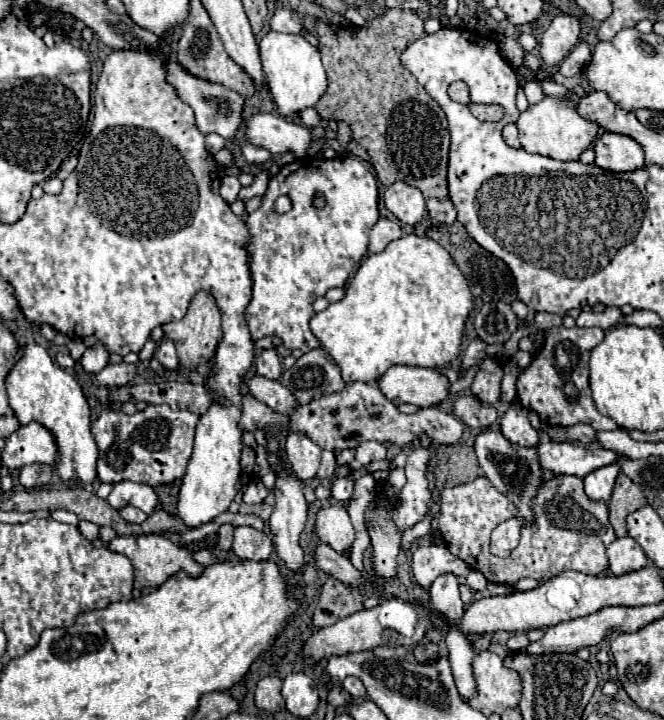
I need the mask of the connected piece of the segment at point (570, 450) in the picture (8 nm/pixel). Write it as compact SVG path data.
M571 442L537 444L539 466L553 474L587 476L589 472L617 462L617 452L605 448L583 448Z

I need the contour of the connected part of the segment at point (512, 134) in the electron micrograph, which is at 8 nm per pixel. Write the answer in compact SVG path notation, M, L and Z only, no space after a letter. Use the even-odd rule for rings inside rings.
M505 124L505 128L503 128L503 140L509 146L513 146L513 148L521 148L521 144L519 144L519 132L517 132L515 124Z

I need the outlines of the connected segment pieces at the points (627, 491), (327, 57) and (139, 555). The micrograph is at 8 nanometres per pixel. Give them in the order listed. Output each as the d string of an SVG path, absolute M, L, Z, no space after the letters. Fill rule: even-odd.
M619 474L613 494L609 498L609 522L615 528L617 536L627 536L627 526L625 526L627 514L643 508L645 504L647 500L643 492L625 474Z
M391 8L381 18L367 20L361 28L349 28L347 30L333 30L331 24L323 20L315 20L315 32L319 40L319 52L323 66L327 70L327 92L321 96L321 100L315 104L315 110L321 120L335 120L345 122L351 128L351 138L361 144L367 154L371 156L373 168L377 172L377 178L383 186L391 186L399 180L411 184L413 188L419 188L425 198L447 198L447 154L449 154L449 128L443 108L425 92L423 86L415 80L411 72L407 72L397 56L403 48L423 36L423 18L417 10L403 10L403 8Z
M115 536L109 542L109 550L119 552L123 556L127 556L135 568L135 588L159 588L165 580L169 580L171 576L175 576L179 570L187 572L189 576L201 576L203 568L195 558L193 552L181 546L171 544L167 538L161 536Z

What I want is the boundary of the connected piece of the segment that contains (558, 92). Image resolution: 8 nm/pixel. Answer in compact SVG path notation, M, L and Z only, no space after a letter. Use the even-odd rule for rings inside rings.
M543 80L543 82L541 82L541 86L543 86L543 90L545 90L545 94L547 94L547 96L565 96L565 94L567 94L567 88L565 88L565 86L561 86L561 84L557 84L557 82Z

